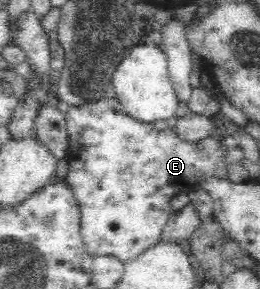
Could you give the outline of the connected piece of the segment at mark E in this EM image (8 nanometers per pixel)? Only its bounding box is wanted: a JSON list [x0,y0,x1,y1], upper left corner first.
[64,97,227,264]

